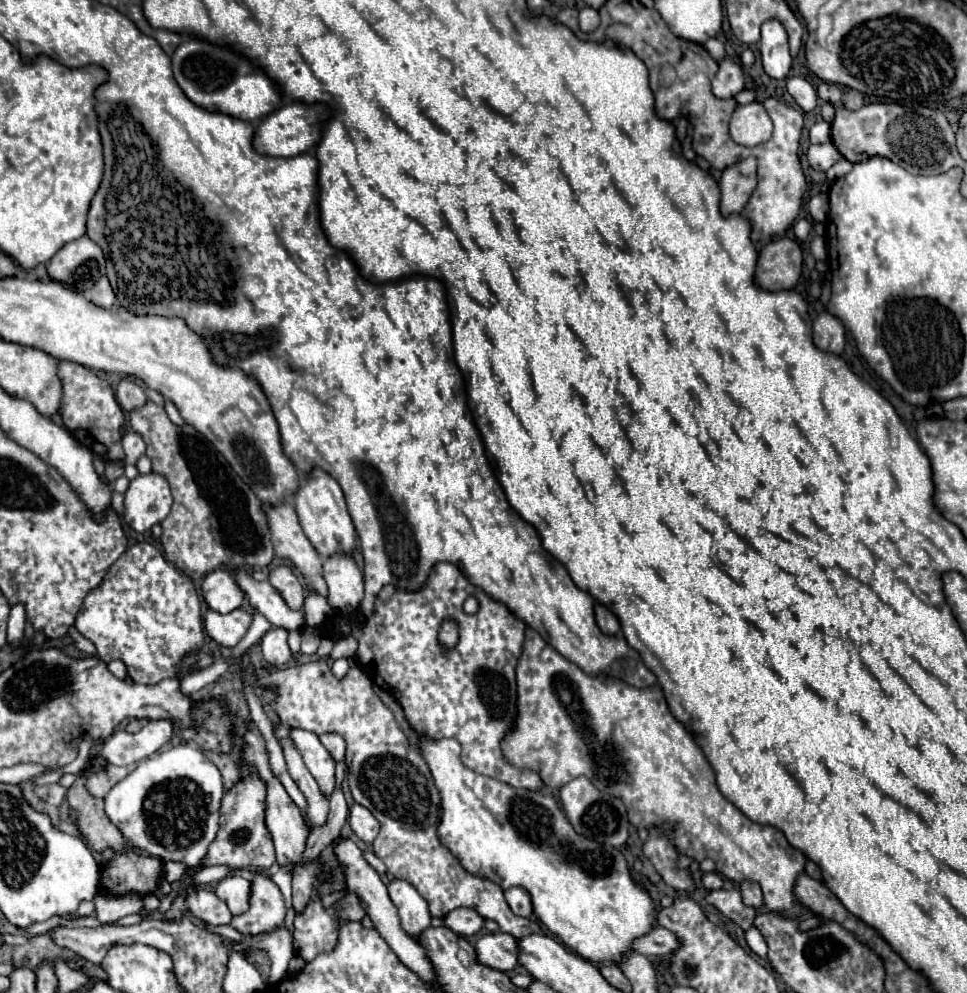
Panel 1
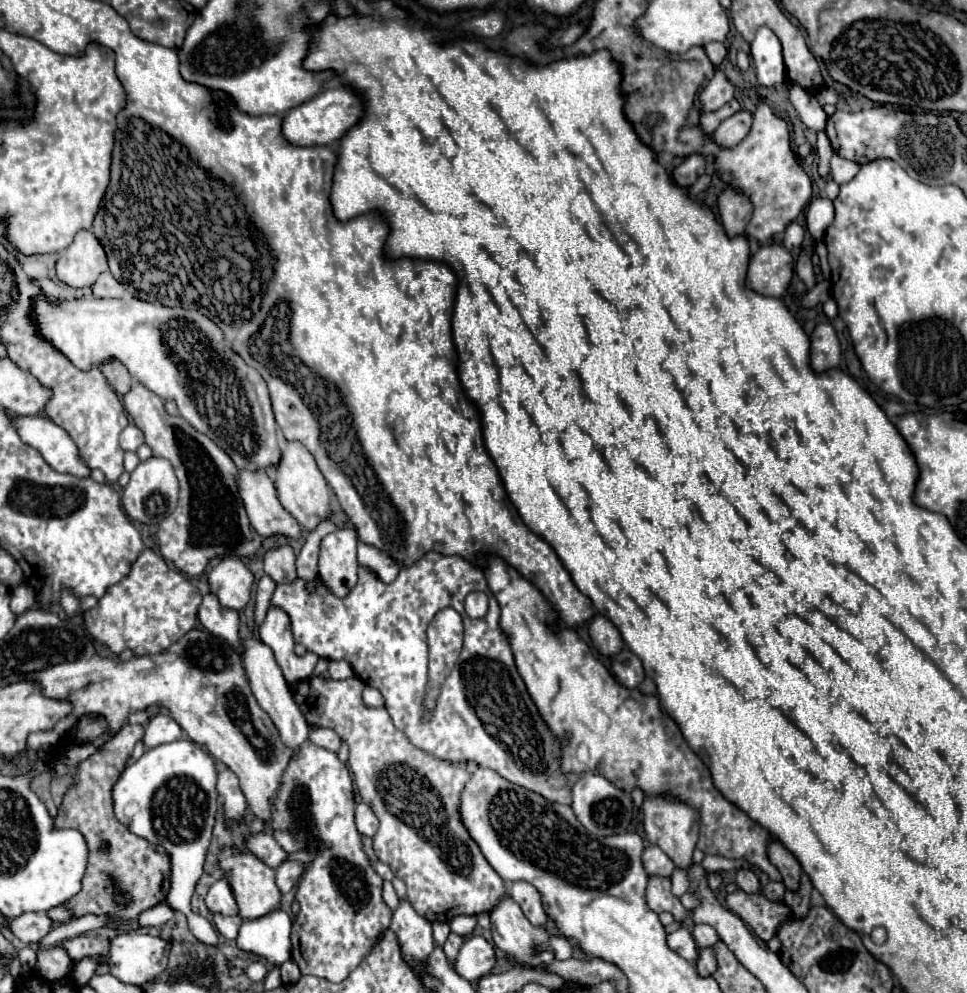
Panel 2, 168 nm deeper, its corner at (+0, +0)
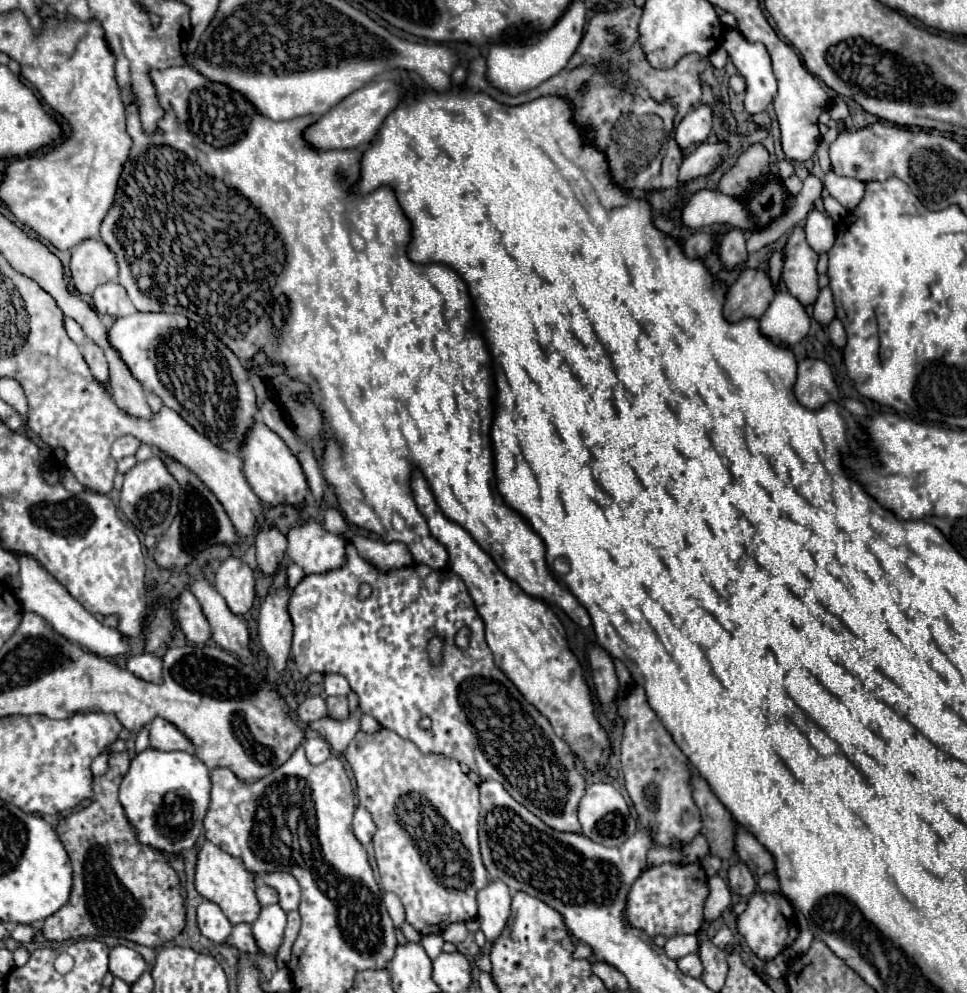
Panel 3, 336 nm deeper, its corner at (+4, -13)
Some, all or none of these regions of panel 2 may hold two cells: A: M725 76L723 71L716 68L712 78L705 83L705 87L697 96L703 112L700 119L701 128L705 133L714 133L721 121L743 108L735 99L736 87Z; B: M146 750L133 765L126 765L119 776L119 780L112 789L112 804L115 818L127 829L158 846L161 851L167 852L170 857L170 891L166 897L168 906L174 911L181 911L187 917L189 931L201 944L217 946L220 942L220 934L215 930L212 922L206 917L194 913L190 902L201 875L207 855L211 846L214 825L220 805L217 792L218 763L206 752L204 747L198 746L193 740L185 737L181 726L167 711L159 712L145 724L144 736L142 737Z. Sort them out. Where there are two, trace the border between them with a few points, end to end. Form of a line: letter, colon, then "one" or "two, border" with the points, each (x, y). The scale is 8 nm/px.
A: two, border (734, 98), (725, 102), (719, 108), (703, 113)
B: two, border (184, 737), (165, 743), (146, 750)

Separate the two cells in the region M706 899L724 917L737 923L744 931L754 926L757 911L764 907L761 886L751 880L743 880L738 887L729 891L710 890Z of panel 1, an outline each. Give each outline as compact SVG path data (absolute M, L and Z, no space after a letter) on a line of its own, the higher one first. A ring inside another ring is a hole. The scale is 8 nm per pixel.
M743 880L738 887L745 905L750 905L750 907L754 907L757 911L763 909L764 896L761 886L758 883L751 880Z
M739 887L730 889L710 890L706 898L724 917L737 923L740 928L747 931L754 926L757 910L750 905L745 905Z

